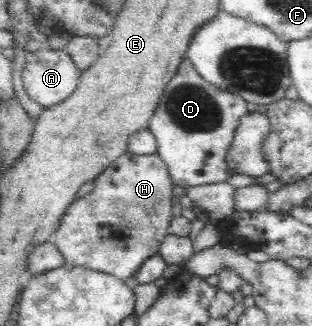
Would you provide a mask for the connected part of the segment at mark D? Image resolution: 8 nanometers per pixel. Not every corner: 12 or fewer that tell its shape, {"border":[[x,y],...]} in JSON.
{"border":[[183,57],[146,127],[171,182],[232,178],[245,99]]}

